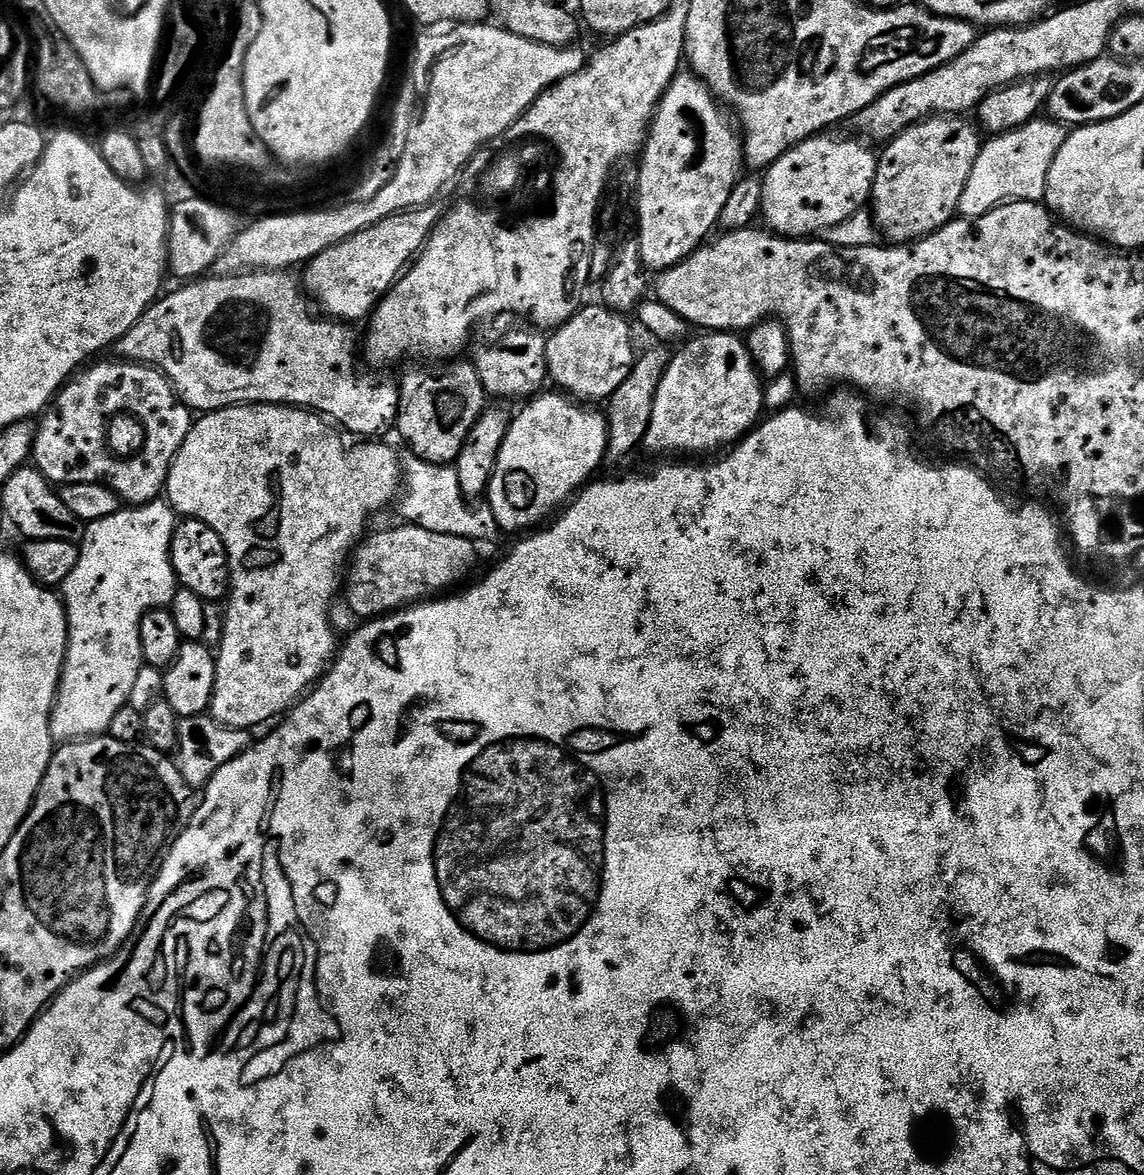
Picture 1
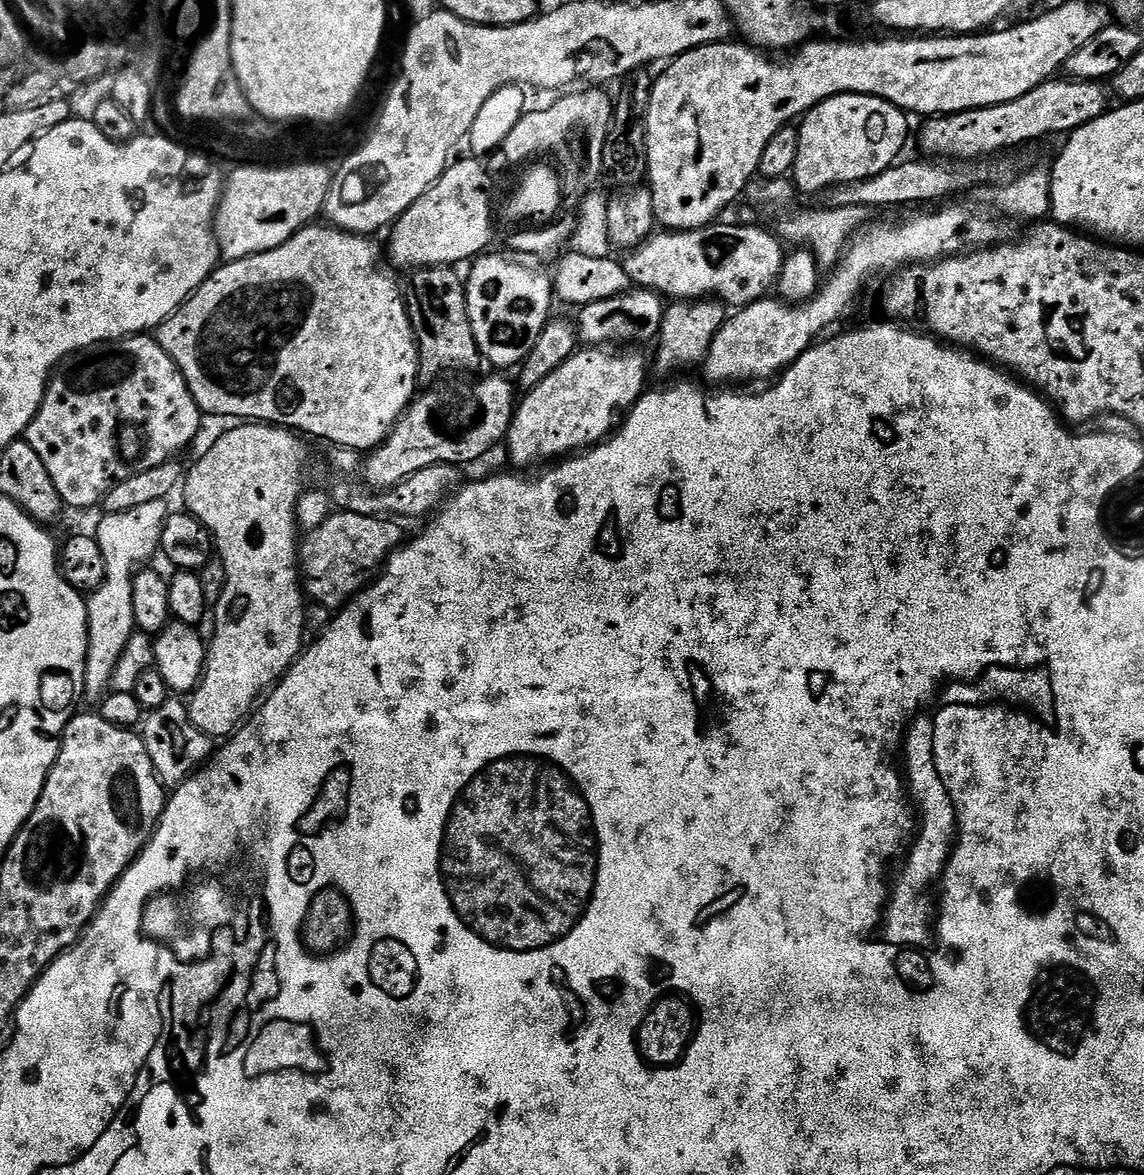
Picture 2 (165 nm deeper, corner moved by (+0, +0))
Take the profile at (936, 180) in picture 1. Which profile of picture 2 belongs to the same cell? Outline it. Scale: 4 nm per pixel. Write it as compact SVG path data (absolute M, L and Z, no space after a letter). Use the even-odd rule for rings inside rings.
M1053 78L1042 86L1006 102L989 108L975 108L956 112L952 116L938 116L927 121L920 132L920 144L928 152L937 152L937 157L952 162L980 162L983 156L992 156L1003 148L1016 148L1043 136L1056 136L1059 132L1071 134L1082 126L1094 122L1109 111L1110 92L1103 83L1094 80Z

